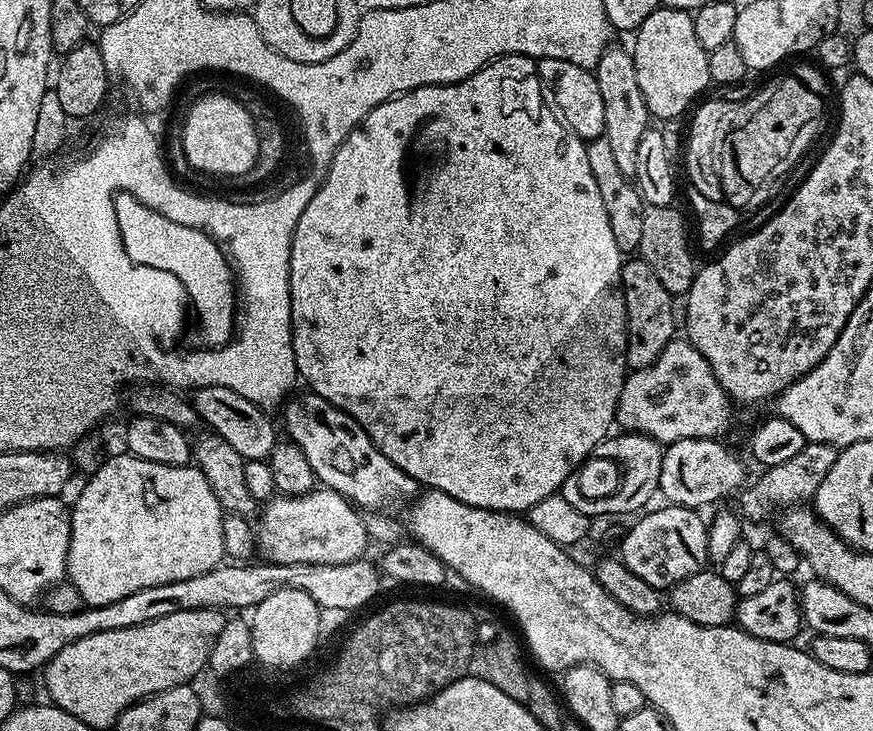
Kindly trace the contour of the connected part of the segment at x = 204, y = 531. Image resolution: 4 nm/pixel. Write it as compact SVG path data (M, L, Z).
M131 454L124 456L109 455L104 464L93 476L83 481L84 489L76 496L76 501L70 504L70 544L68 546L67 579L78 590L85 605L97 608L110 602L118 602L118 598L126 598L126 594L134 594L134 590L146 590L146 586L162 586L162 582L174 582L182 578L192 578L194 574L202 574L224 559L222 546L222 518L225 510L221 508L218 498L214 498L214 490L210 490L210 482L206 482L206 474L202 474L195 466L166 466L162 462L150 462L146 458L138 458Z

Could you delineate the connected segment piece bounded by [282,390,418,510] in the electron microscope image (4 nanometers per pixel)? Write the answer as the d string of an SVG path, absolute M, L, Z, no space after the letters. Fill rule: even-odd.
M304 390L301 396L295 396L282 408L287 439L300 447L310 470L323 487L333 488L360 510L388 510L391 504L403 505L417 495L416 480L394 466L354 418L314 391Z

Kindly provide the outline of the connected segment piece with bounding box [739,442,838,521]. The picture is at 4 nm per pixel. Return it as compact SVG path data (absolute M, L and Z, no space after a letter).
M806 442L802 446L802 451L794 458L790 458L790 462L786 462L782 466L763 469L759 473L761 476L752 485L749 483L739 493L739 496L741 495L741 509L739 508L739 511L742 513L743 519L745 521L764 520L771 514L772 508L780 507L780 510L784 510L789 506L811 501L816 495L818 486L822 486L822 478L826 478L826 473L830 470L830 466L834 466L837 451L837 445L834 444Z

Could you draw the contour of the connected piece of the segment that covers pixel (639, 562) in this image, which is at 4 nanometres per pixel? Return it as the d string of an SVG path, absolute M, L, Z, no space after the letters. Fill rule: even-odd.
M680 504L663 507L653 507L639 517L641 520L625 534L618 559L621 564L634 570L642 582L650 582L650 586L661 590L671 590L682 578L705 571L709 563L708 525L697 509L684 508Z

